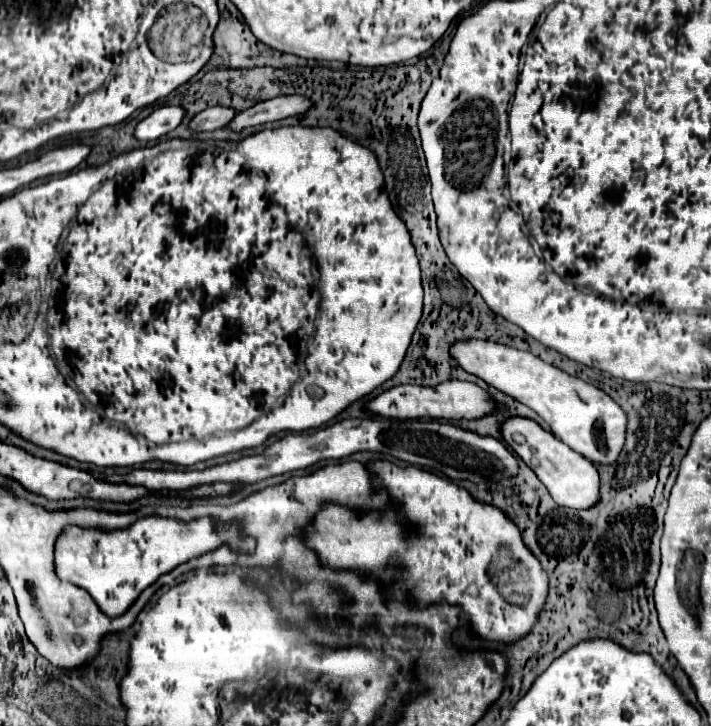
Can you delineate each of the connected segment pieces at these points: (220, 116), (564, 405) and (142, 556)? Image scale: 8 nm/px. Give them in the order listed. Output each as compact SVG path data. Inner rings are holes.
M222 106L206 108L204 112L196 114L188 122L188 128L194 132L212 132L212 130L224 128L228 124L228 120L232 120L232 116L234 116L232 108L222 108Z
M456 340L450 346L450 356L464 372L478 376L486 384L494 386L496 390L512 396L514 400L538 412L564 444L568 444L572 450L580 452L588 460L610 464L618 458L624 446L626 416L620 410L620 406L596 386L586 384L580 378L568 376L566 372L558 370L552 364L546 364L530 352L490 340Z
M142 516L128 528L116 530L80 528L72 524L66 526L56 540L56 576L84 588L102 612L110 618L118 618L160 576L192 558L214 552L222 544L236 554L252 552L256 548L256 540L240 536L240 528L238 520L220 520L214 516L204 516L200 520Z

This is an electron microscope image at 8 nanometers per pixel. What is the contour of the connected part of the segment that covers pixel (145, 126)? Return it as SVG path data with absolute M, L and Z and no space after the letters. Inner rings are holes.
M180 106L158 108L148 118L138 122L134 138L140 142L154 142L154 140L162 138L164 134L172 132L174 128L178 128L182 118L184 118L184 110Z

